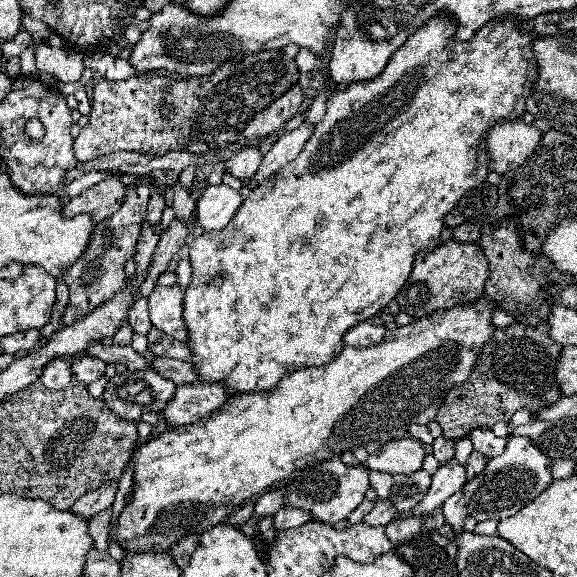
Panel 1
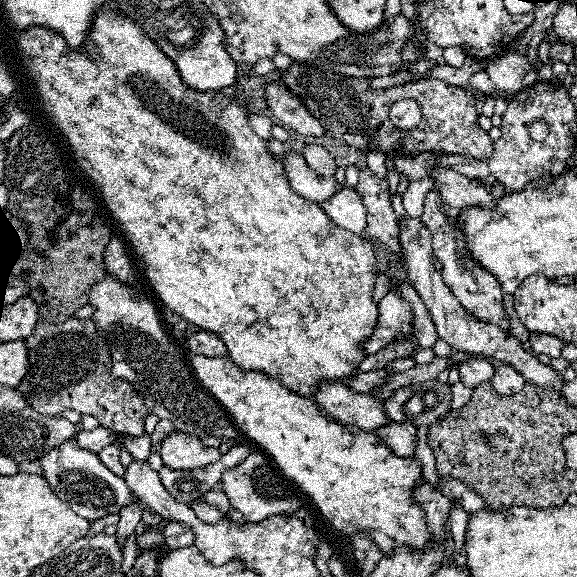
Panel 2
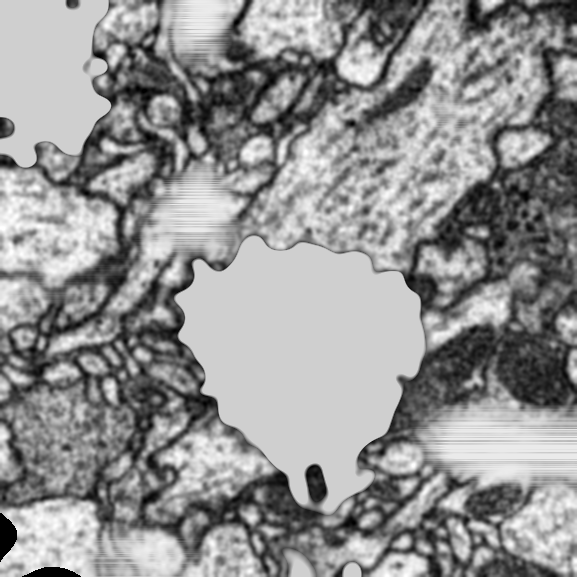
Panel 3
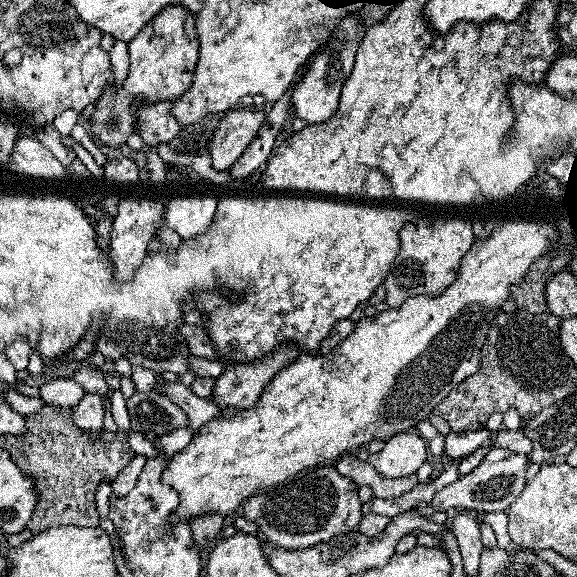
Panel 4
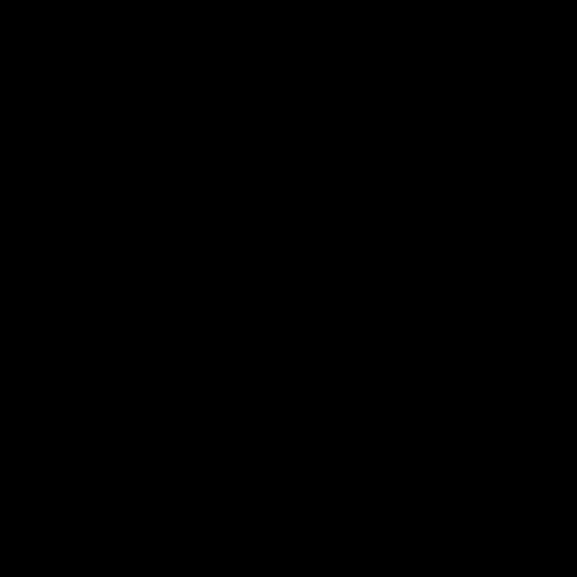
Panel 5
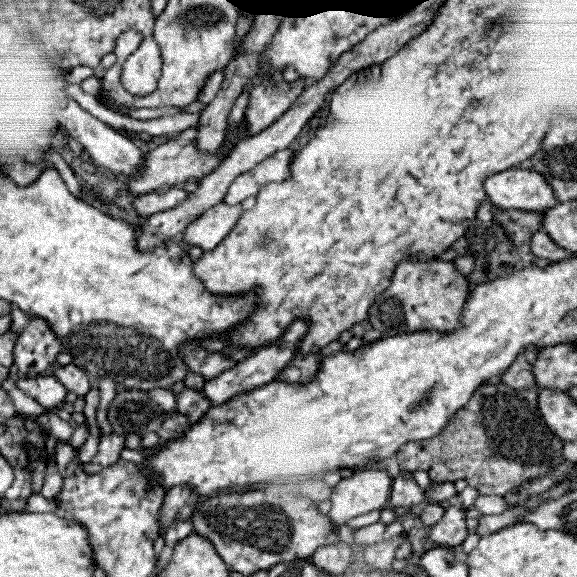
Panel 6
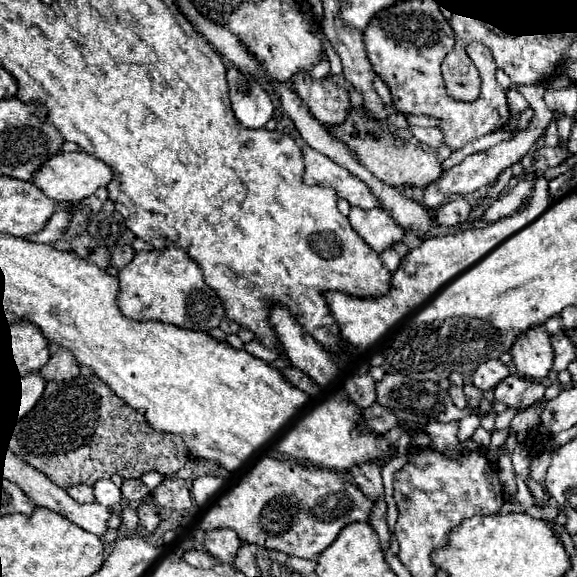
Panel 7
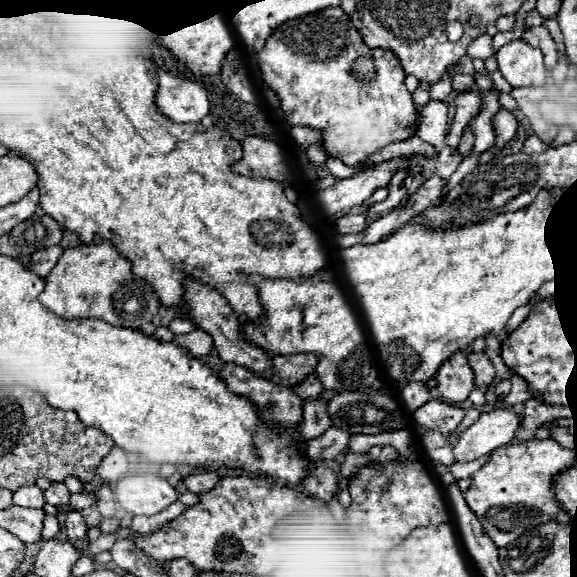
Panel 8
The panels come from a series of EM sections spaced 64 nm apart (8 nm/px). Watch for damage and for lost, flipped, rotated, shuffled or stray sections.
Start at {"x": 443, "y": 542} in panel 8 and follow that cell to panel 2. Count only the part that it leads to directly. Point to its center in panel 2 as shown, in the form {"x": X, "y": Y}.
{"x": 552, "y": 555}

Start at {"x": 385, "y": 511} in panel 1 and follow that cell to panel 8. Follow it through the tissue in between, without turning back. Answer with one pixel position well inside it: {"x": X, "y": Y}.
{"x": 183, "y": 575}

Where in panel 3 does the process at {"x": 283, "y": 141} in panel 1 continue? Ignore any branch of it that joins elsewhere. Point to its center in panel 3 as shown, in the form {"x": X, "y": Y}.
{"x": 243, "y": 181}

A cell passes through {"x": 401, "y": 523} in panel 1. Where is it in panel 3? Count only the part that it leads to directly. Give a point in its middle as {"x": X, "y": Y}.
{"x": 404, "y": 542}

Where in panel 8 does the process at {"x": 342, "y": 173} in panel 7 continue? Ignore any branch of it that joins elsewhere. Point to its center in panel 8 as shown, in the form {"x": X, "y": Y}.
{"x": 263, "y": 159}

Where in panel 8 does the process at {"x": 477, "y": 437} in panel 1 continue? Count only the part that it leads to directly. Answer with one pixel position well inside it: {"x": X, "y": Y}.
{"x": 1, "y": 499}

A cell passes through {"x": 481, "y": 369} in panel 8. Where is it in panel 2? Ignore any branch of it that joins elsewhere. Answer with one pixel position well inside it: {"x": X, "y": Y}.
{"x": 543, "y": 344}

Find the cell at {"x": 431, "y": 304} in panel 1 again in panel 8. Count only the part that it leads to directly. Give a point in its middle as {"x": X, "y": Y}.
{"x": 90, "y": 281}

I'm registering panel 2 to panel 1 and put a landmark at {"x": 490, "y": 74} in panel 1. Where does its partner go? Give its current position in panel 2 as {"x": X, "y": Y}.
{"x": 60, "y": 91}

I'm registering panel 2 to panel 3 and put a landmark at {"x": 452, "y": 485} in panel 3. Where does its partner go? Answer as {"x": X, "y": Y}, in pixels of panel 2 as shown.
{"x": 133, "y": 480}

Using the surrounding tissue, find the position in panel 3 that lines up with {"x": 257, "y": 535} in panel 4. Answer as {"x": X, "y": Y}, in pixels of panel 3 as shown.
{"x": 251, "y": 520}

